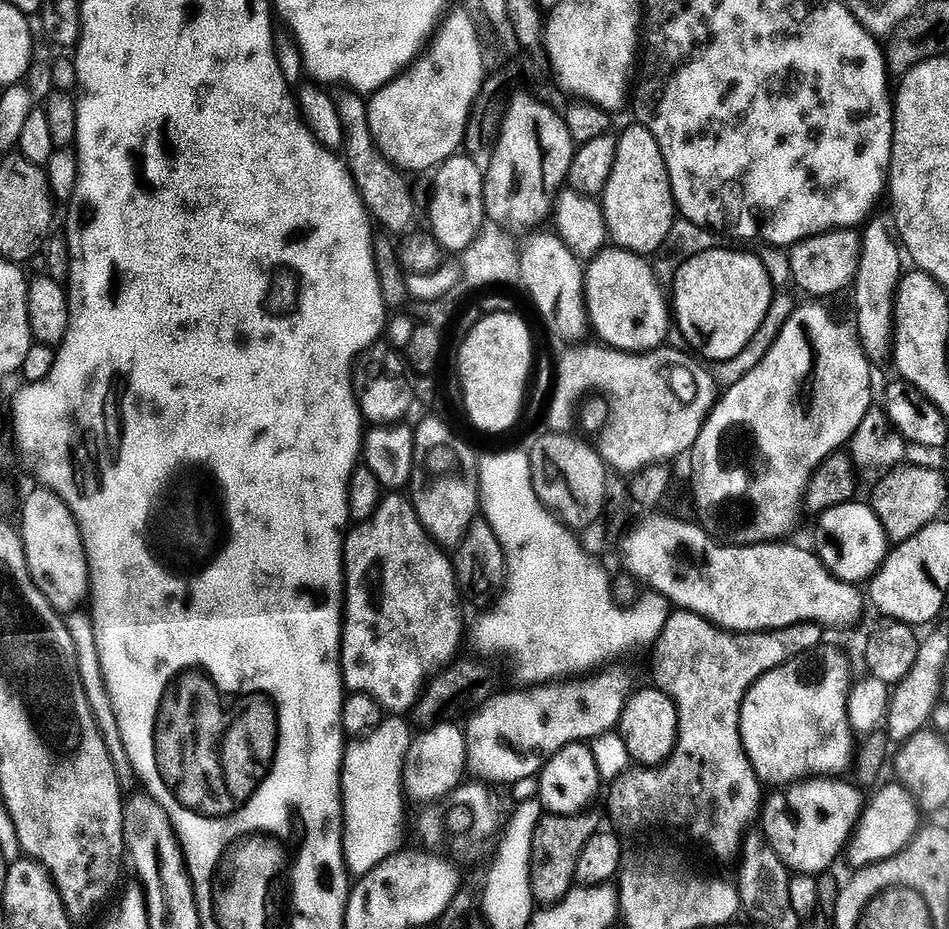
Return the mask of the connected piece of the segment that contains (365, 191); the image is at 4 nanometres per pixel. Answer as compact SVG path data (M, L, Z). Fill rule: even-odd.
M348 94L341 100L335 101L336 114L344 131L344 142L342 145L343 163L346 165L348 175L352 177L352 183L356 186L356 192L360 195L367 208L369 217L377 220L382 227L394 235L400 236L412 224L416 216L416 204L408 193L408 184L403 180L401 169L390 163L380 152L376 140L368 126L368 112L365 101L359 95Z

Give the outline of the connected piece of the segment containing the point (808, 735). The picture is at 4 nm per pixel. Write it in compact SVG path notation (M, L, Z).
M791 663L782 664L772 671L765 672L748 688L738 708L736 728L741 747L752 767L752 771L764 782L767 780L792 780L796 774L809 767L813 755L822 750L823 728L815 715L813 703L804 697L800 684L794 680Z

